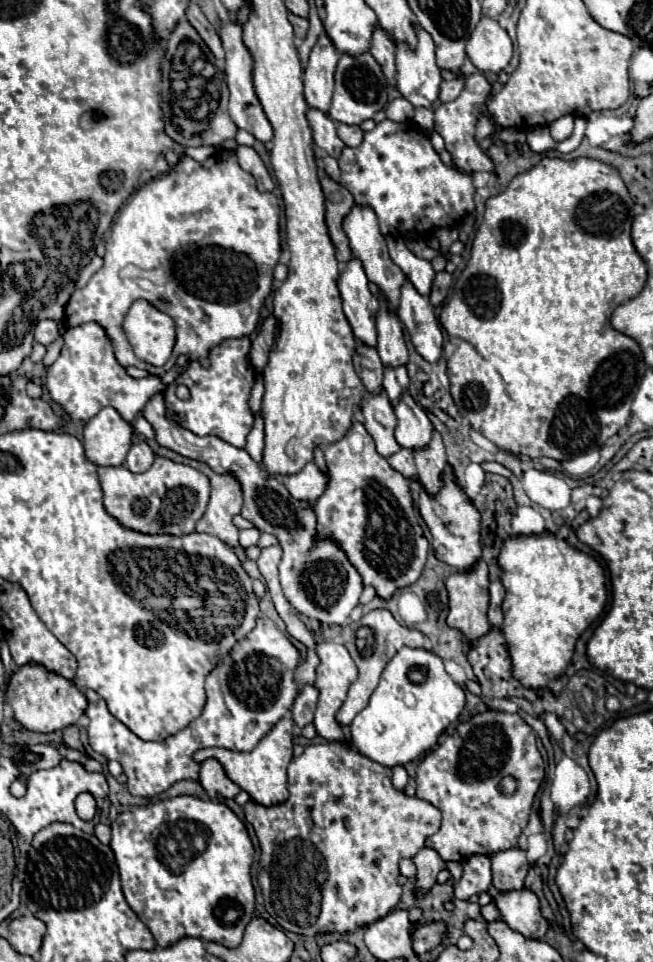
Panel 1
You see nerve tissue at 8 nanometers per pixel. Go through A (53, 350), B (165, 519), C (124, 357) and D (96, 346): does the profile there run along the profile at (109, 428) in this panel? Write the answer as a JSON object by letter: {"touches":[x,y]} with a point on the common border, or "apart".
{"A":"apart","B":{"touches":[110,466]},"C":"apart","D":{"touches":[114,410]}}

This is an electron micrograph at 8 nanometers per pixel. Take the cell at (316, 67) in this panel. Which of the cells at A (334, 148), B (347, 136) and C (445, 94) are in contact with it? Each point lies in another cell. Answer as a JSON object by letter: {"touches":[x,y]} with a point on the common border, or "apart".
{"A":{"touches":[318,108]},"B":"apart","C":"apart"}

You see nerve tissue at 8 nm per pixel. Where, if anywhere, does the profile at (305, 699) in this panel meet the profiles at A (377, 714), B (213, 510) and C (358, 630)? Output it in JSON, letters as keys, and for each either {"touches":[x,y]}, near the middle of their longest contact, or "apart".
{"A":"apart","B":"apart","C":"apart"}

